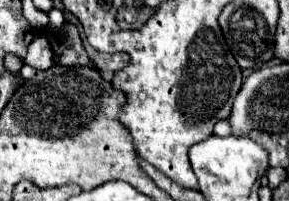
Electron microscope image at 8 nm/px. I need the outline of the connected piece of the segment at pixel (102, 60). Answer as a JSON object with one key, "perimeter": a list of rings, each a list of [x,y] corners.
{"perimeter":[[[77,26],[77,28],[79,28],[79,32],[81,32],[83,48],[85,48],[87,54],[91,56],[91,62],[95,64],[97,70],[101,70],[101,72],[117,72],[117,70],[121,70],[121,68],[129,62],[129,56],[127,56],[127,54],[103,54],[103,52],[97,52],[95,48],[89,46],[89,42],[87,42],[85,34],[83,34],[83,28],[81,28],[81,26]]]}

